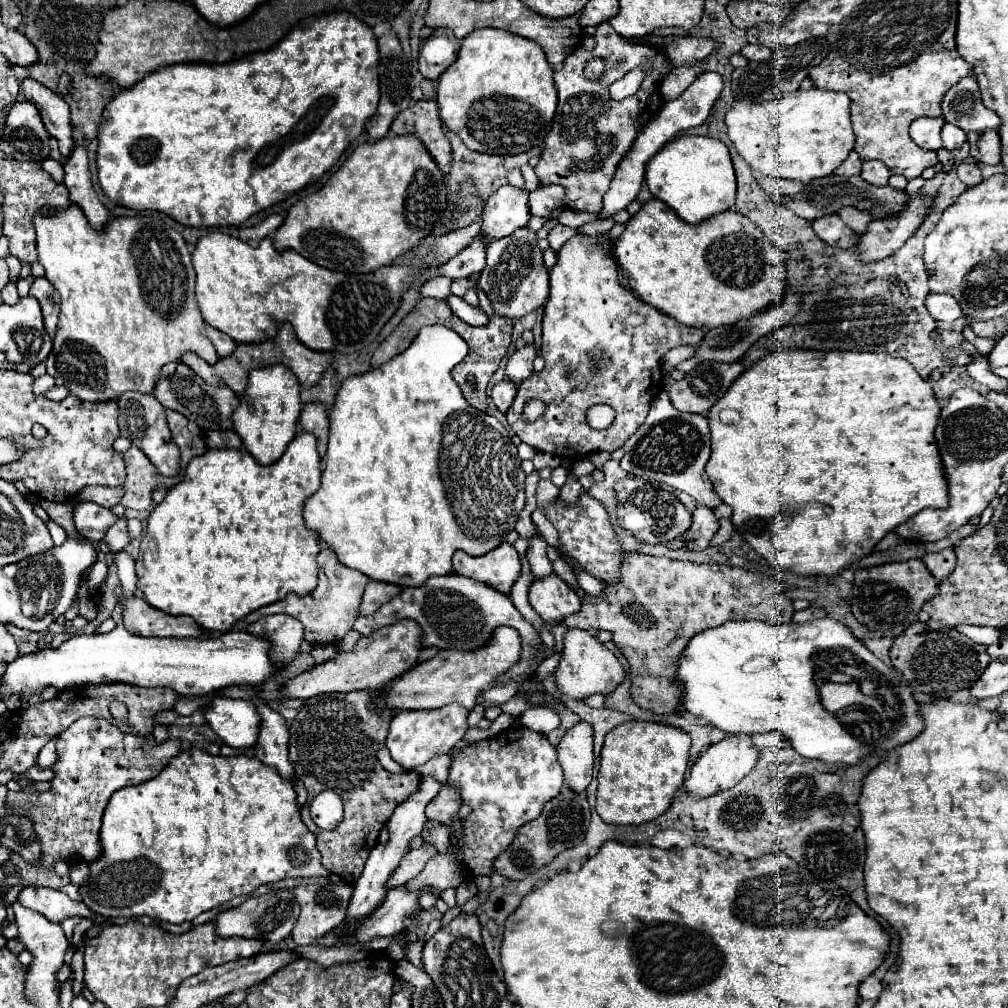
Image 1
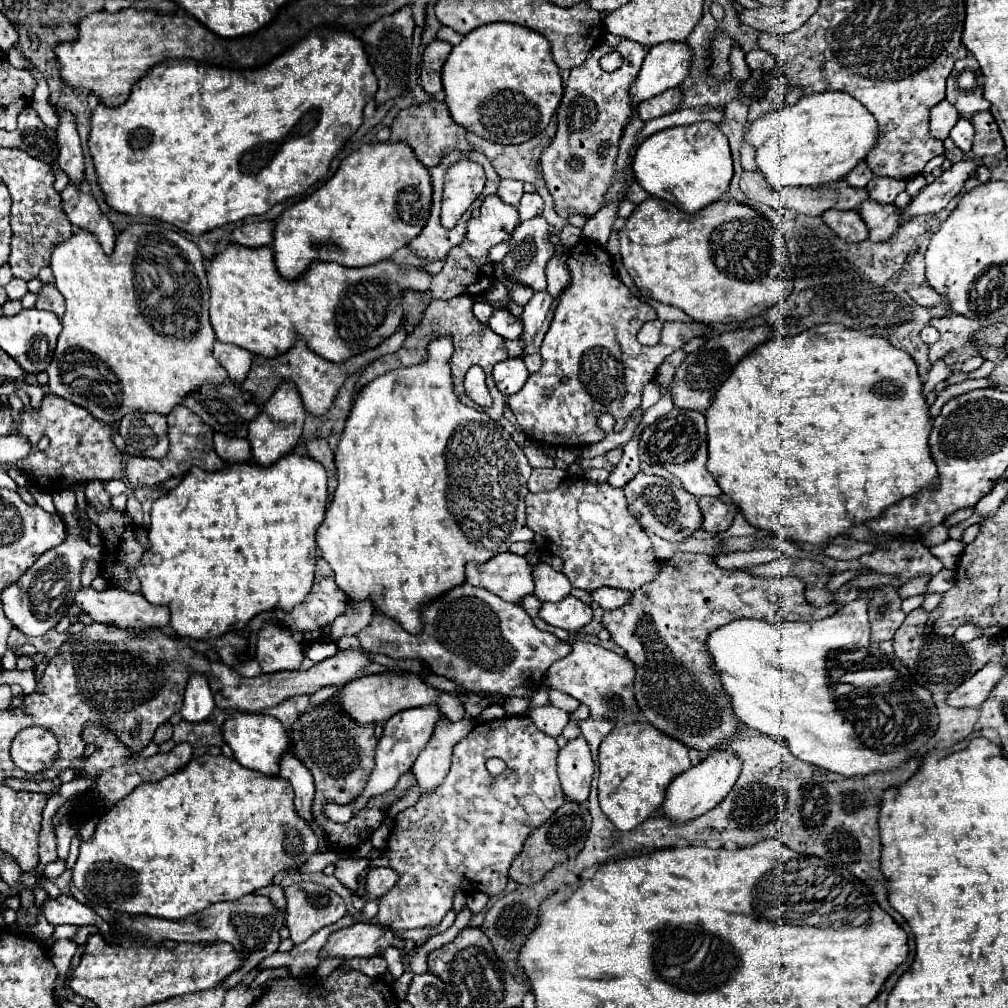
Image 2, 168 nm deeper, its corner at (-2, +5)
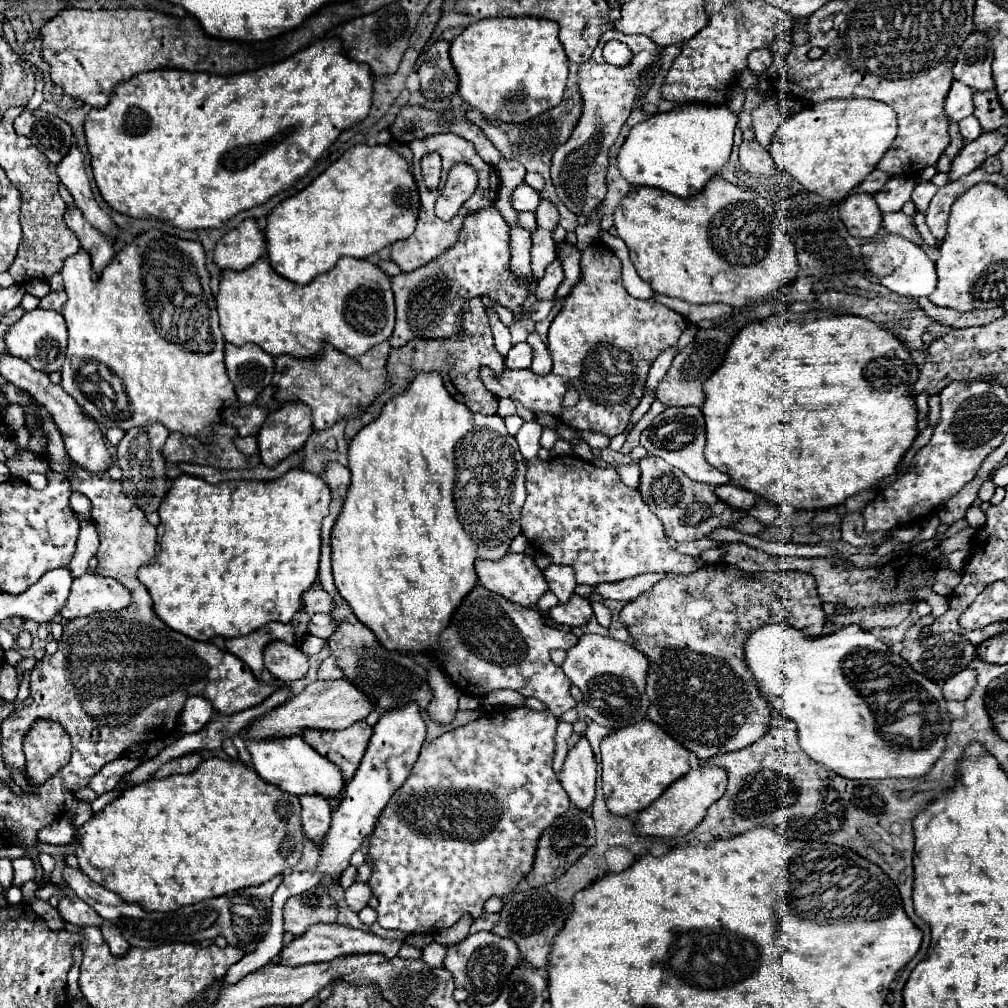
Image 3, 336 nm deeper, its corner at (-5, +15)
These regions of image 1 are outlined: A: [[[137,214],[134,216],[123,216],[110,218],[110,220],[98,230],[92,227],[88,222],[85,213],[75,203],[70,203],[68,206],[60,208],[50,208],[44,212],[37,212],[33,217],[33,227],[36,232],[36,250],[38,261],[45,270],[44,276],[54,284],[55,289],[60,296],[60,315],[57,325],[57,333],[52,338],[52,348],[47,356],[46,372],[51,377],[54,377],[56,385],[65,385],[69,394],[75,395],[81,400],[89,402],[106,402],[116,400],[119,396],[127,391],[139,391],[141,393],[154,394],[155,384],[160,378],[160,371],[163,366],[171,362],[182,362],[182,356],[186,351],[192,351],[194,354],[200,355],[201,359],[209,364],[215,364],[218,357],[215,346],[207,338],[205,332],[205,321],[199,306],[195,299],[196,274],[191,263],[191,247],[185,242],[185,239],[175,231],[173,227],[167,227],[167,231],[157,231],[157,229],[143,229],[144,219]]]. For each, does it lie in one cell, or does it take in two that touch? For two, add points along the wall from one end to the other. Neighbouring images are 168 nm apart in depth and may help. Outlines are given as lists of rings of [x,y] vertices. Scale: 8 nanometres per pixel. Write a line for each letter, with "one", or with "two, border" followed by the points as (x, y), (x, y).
A: one

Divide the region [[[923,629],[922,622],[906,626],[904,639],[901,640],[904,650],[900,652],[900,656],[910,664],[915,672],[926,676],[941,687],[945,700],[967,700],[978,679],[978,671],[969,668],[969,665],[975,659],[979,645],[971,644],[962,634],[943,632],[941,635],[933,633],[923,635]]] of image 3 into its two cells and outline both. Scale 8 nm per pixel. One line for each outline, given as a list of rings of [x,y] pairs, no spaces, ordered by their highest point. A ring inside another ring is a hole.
[[[922,622],[906,626],[904,639],[901,640],[904,650],[900,652],[900,656],[910,664],[915,672],[926,676],[936,685],[942,687],[944,681],[969,668],[970,663],[973,662],[976,653],[979,651],[979,645],[971,644],[962,634],[943,632],[941,635],[933,633],[923,635],[923,629]]]
[[[966,668],[949,680],[944,681],[941,687],[944,699],[947,701],[965,701],[970,697],[978,679],[978,671]]]

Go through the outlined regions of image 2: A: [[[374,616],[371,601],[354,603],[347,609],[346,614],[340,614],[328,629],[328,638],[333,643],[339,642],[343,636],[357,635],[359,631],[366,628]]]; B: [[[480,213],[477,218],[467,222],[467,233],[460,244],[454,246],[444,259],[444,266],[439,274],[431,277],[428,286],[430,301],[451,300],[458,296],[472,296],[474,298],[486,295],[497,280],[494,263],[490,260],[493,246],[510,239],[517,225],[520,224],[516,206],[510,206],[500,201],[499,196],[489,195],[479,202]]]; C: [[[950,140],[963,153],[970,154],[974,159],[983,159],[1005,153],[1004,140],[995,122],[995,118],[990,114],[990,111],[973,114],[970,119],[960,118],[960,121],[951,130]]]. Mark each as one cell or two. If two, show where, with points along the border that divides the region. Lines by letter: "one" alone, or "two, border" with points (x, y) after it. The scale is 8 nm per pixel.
A: one
B: one
C: two, border (970, 119), (974, 130), (970, 153)

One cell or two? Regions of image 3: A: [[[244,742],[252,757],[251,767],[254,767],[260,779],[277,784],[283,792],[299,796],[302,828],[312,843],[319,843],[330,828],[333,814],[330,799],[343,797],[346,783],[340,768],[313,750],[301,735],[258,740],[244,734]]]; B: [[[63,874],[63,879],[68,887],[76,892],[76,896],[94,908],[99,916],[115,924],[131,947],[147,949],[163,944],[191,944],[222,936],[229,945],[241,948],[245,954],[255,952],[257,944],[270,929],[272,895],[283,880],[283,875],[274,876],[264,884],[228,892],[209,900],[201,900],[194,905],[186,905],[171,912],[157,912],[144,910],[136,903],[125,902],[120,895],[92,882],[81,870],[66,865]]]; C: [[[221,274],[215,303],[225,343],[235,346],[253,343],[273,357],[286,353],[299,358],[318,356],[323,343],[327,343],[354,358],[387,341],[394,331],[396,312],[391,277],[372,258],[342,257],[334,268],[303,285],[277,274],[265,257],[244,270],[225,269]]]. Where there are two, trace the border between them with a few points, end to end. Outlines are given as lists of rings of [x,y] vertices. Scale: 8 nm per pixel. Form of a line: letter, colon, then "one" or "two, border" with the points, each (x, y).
A: two, border (299, 796), (301, 794), (320, 794), (329, 800)
B: one
C: one

